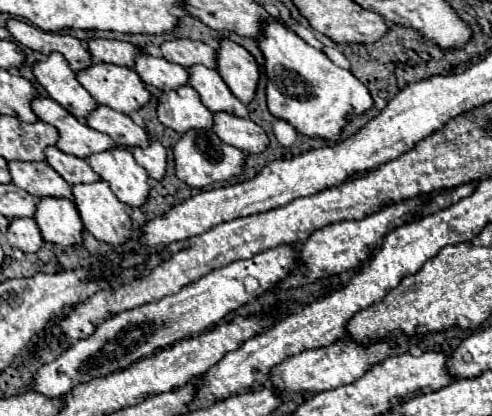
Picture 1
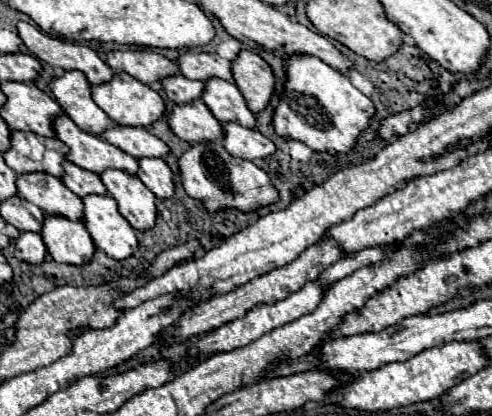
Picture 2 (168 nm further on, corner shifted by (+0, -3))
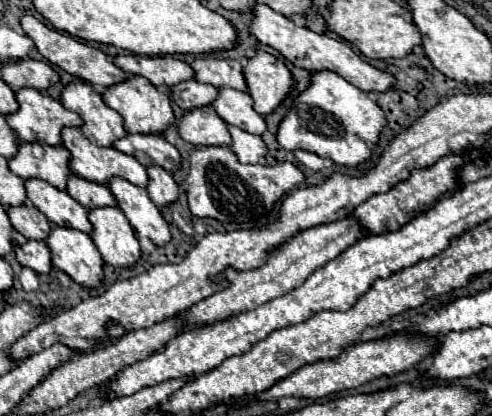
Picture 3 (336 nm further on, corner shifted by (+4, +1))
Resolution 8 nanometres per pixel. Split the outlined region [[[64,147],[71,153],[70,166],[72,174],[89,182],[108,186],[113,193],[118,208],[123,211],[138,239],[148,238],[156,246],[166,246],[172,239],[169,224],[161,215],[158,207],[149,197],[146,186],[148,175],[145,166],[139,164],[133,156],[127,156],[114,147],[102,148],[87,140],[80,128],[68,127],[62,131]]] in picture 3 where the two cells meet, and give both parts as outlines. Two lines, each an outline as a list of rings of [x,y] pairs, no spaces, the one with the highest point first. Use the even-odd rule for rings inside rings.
[[[65,128],[62,131],[62,140],[64,147],[71,153],[70,166],[72,174],[75,174],[75,176],[103,186],[108,186],[109,181],[116,177],[128,180],[131,184],[139,186],[139,188],[146,188],[148,185],[149,178],[145,166],[139,164],[133,156],[127,156],[127,154],[119,152],[114,147],[102,148],[92,144],[83,135],[80,128]]]
[[[119,177],[112,178],[108,188],[138,239],[148,238],[159,247],[171,241],[169,224],[161,215],[160,207],[149,197],[146,188],[139,188]]]

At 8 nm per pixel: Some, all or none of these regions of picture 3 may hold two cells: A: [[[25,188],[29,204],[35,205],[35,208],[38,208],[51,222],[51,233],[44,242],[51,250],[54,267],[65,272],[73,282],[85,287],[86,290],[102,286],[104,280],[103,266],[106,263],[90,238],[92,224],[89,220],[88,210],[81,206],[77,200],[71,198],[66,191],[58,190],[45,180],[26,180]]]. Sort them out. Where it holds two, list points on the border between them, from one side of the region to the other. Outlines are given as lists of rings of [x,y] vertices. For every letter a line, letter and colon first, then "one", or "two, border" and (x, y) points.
A: two, border (52, 225), (72, 227), (89, 235)

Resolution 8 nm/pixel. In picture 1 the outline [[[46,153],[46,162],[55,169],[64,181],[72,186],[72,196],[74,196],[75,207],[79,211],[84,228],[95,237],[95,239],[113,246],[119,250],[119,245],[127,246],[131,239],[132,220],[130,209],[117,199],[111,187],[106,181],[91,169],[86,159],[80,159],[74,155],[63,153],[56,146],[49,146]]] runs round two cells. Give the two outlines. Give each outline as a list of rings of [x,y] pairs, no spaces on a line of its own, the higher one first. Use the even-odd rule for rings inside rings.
[[[49,146],[46,153],[46,162],[55,169],[59,176],[63,177],[68,184],[77,185],[78,183],[95,183],[101,177],[91,169],[86,159],[80,159],[74,155],[63,153],[56,146]]]
[[[95,181],[95,183],[78,183],[72,186],[75,207],[79,211],[84,228],[95,237],[95,239],[113,246],[119,250],[119,245],[127,246],[131,239],[132,220],[130,209],[117,199],[111,187],[106,181]]]

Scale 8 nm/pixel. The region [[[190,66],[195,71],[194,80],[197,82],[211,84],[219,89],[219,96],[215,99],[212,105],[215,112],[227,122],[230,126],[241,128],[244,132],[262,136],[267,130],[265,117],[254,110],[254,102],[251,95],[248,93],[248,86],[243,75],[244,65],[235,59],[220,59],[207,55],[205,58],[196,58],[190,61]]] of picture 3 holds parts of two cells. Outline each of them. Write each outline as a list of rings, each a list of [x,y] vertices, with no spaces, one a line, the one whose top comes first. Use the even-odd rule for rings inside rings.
[[[207,55],[205,58],[196,58],[190,61],[190,66],[195,71],[194,80],[211,84],[215,88],[234,88],[241,92],[248,92],[244,65],[235,59],[220,59]]]
[[[220,88],[219,96],[212,106],[230,126],[236,126],[257,136],[262,136],[267,130],[265,117],[254,110],[253,98],[248,92]]]

